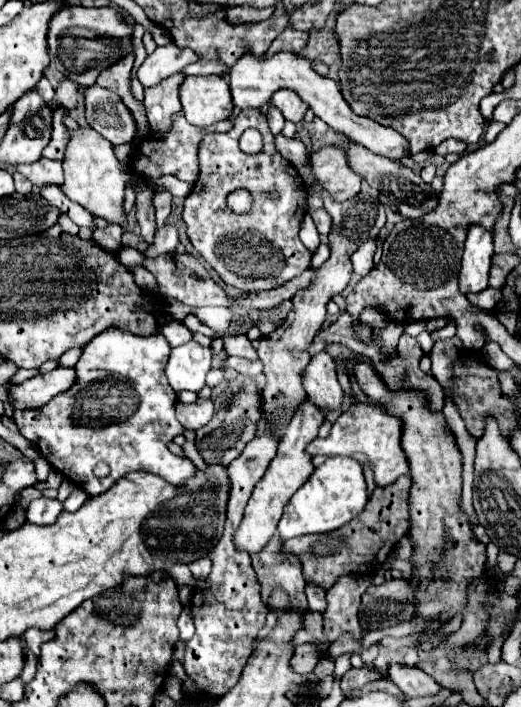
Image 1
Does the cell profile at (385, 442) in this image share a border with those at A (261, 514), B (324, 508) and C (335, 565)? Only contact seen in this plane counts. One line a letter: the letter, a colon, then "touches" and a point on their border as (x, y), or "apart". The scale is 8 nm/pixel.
A: touches (307, 445)
B: touches (351, 458)
C: touches (393, 481)

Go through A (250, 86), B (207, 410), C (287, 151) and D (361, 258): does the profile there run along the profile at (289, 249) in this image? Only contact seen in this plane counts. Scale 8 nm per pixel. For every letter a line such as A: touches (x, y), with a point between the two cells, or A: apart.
A: touches (250, 110)
B: apart
C: touches (289, 162)
D: apart

